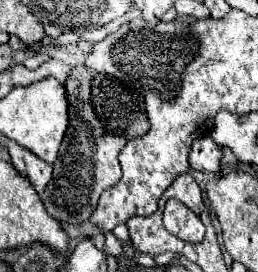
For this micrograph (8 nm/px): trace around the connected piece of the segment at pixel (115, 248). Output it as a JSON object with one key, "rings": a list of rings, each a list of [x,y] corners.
{"rings":[[[107,234],[103,254],[105,254],[105,256],[119,256],[119,254],[121,254],[121,244],[117,242],[117,238],[115,238],[113,234]]]}

